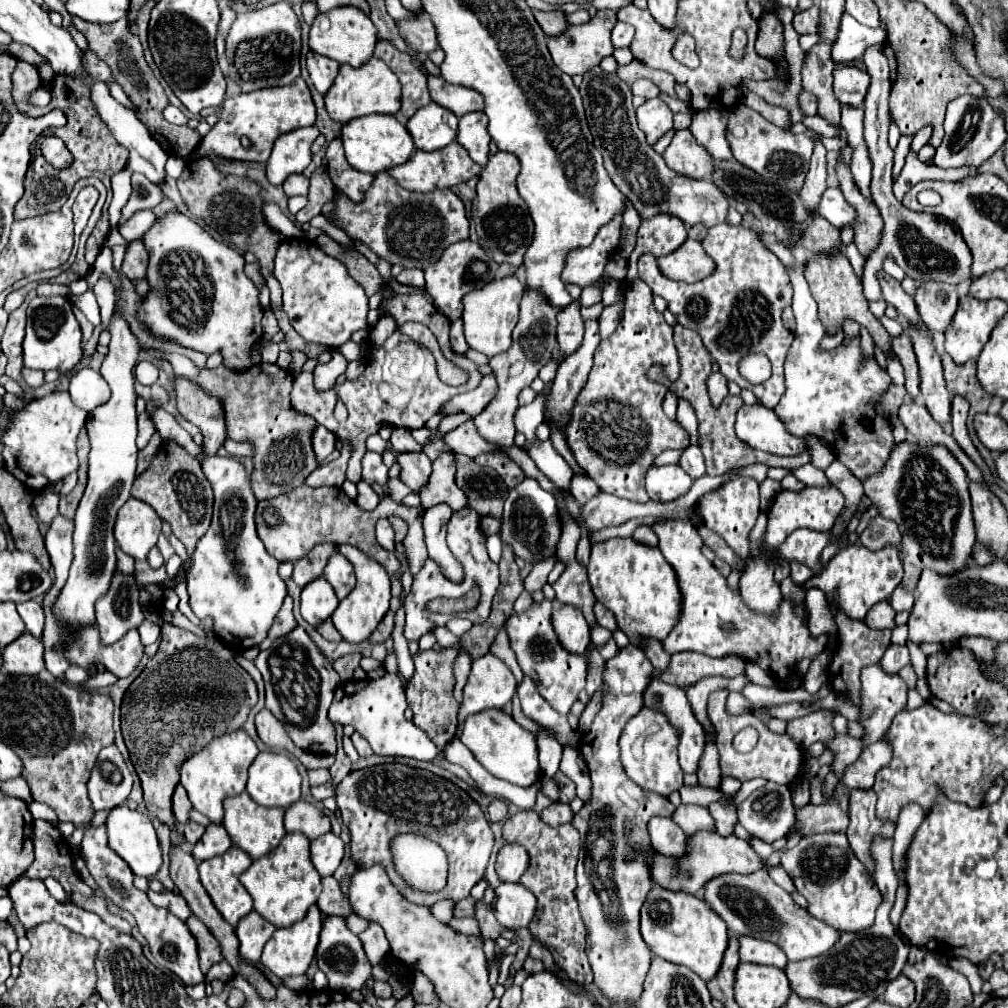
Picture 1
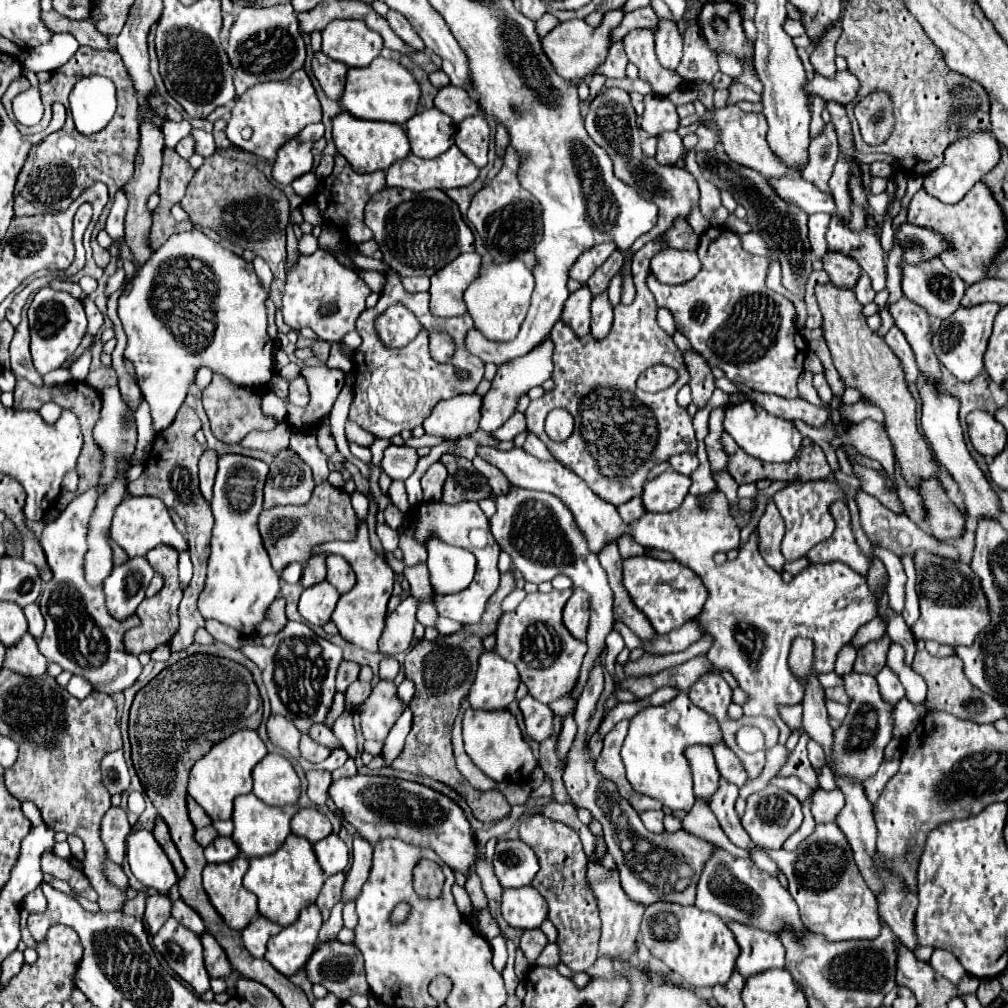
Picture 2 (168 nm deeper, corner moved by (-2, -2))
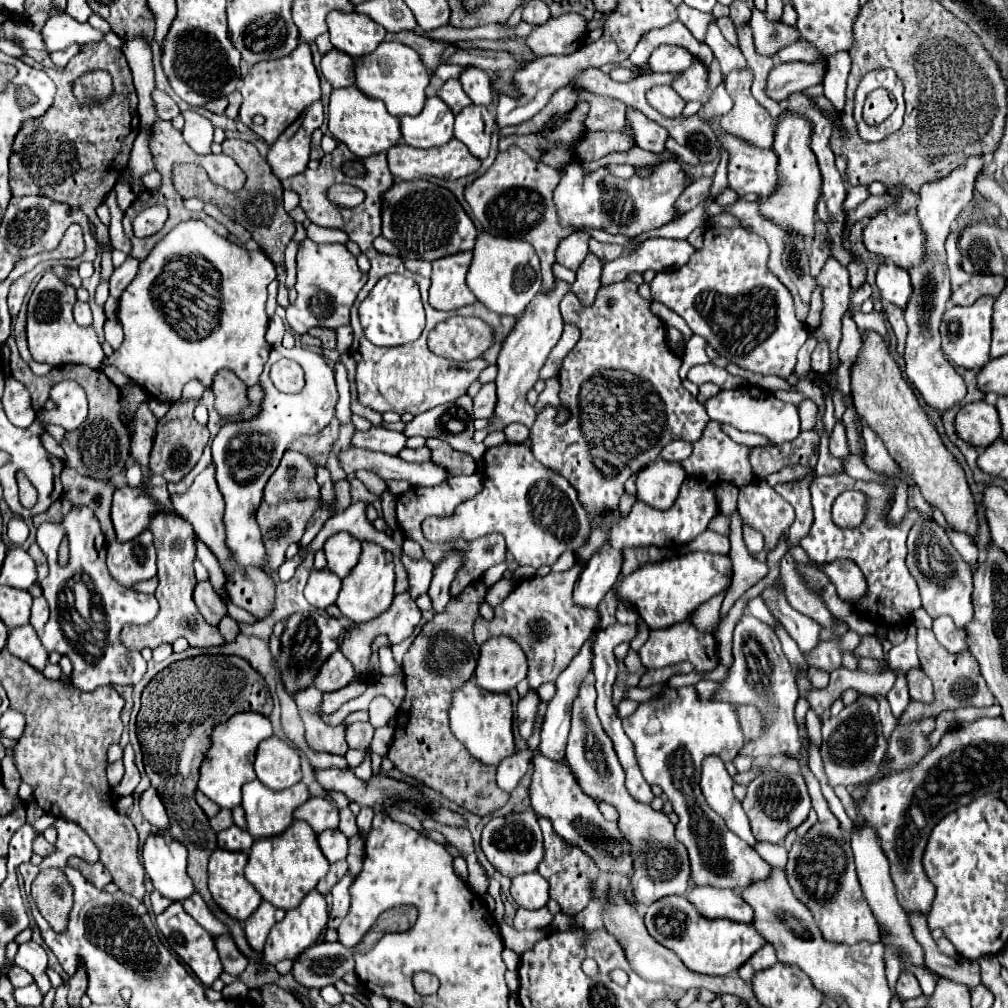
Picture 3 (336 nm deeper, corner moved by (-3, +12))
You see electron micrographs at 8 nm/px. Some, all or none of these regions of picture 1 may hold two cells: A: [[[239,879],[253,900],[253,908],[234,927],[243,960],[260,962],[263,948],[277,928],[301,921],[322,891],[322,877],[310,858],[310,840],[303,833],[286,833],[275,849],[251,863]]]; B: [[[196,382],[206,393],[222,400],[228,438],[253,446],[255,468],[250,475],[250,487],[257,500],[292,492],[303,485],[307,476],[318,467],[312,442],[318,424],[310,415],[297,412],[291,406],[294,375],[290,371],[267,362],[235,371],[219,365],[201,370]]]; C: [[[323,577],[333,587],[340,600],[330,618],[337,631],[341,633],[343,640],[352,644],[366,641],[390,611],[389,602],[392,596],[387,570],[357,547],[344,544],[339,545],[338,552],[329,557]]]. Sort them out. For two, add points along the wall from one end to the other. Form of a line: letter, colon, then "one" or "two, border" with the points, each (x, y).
A: two, border (253, 910), (258, 912), (276, 928)
B: one
C: two, border (338, 552), (352, 565), (355, 575), (354, 587), (340, 600)

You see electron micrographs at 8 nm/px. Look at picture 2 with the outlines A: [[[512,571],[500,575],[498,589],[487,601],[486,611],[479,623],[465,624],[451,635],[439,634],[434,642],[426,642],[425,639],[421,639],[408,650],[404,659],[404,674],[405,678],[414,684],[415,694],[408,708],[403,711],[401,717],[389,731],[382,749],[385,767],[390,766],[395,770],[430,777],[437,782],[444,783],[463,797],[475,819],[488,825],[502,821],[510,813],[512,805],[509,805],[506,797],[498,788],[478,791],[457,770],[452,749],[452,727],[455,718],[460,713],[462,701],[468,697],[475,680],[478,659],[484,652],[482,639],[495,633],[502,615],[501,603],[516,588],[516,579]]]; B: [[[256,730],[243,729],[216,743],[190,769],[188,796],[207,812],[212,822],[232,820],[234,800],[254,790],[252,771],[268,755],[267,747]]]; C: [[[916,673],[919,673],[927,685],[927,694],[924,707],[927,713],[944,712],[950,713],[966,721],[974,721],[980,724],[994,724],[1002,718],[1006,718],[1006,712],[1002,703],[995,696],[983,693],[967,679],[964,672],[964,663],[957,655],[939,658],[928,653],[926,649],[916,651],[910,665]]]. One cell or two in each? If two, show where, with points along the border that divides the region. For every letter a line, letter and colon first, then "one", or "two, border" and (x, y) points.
A: two, border (407, 708), (411, 712), (410, 729), (406, 734), (402, 750), (390, 766)
B: one
C: one

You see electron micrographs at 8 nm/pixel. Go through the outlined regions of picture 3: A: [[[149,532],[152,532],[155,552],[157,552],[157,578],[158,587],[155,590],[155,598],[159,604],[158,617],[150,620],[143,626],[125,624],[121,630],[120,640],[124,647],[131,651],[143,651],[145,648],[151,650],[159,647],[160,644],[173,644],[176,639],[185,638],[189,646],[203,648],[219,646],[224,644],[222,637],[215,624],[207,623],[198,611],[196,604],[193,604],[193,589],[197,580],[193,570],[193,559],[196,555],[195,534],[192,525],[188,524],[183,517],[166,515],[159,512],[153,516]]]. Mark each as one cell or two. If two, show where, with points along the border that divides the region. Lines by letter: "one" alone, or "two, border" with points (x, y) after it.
A: one

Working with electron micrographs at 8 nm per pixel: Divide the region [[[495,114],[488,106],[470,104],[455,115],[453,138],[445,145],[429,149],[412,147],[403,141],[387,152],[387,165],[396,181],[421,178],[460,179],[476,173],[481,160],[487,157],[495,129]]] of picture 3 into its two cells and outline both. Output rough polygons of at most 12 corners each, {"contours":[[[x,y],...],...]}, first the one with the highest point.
{"contours":[[[470,104],[455,115],[453,138],[484,160],[494,111]],[[459,139],[387,152],[396,181],[460,179],[481,159]]]}

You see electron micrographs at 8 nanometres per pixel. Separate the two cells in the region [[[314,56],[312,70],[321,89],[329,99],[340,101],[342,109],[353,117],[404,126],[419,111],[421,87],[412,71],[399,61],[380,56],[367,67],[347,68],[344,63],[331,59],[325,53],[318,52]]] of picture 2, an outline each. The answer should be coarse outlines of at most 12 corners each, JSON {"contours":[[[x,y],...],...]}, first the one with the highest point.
{"contours":[[[318,52],[313,73],[325,95],[340,101],[348,68]],[[380,56],[348,68],[340,104],[404,126],[419,111],[412,71]]]}

